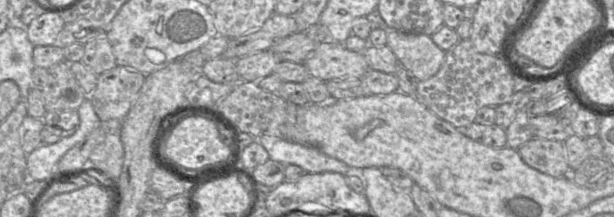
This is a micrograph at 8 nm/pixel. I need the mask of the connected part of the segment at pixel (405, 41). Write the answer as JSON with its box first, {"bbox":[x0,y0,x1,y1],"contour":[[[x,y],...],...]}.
{"bbox":[387,29,446,81],"contour":[[[395,29],[387,31],[387,46],[396,55],[400,65],[409,70],[418,81],[434,76],[442,67],[446,55],[434,43],[431,35]]]}

